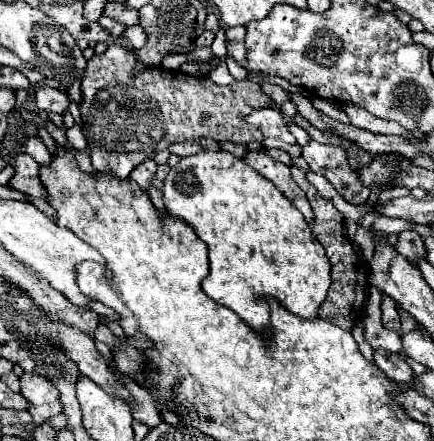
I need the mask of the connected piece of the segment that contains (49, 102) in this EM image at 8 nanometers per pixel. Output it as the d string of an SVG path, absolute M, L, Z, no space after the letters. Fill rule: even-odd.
M49 86L43 88L35 88L35 100L37 106L45 112L55 112L55 114L65 114L69 108L69 98L63 90L55 90Z

